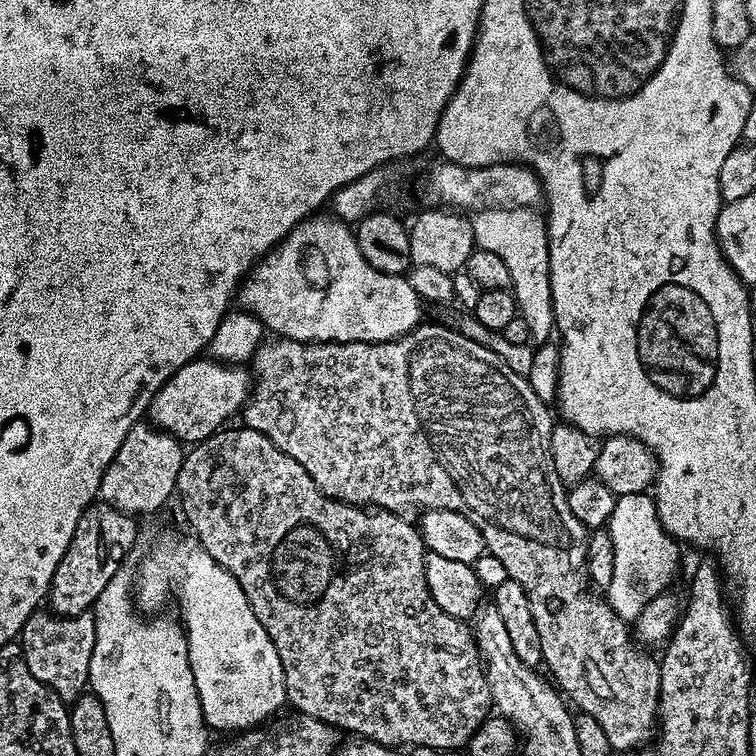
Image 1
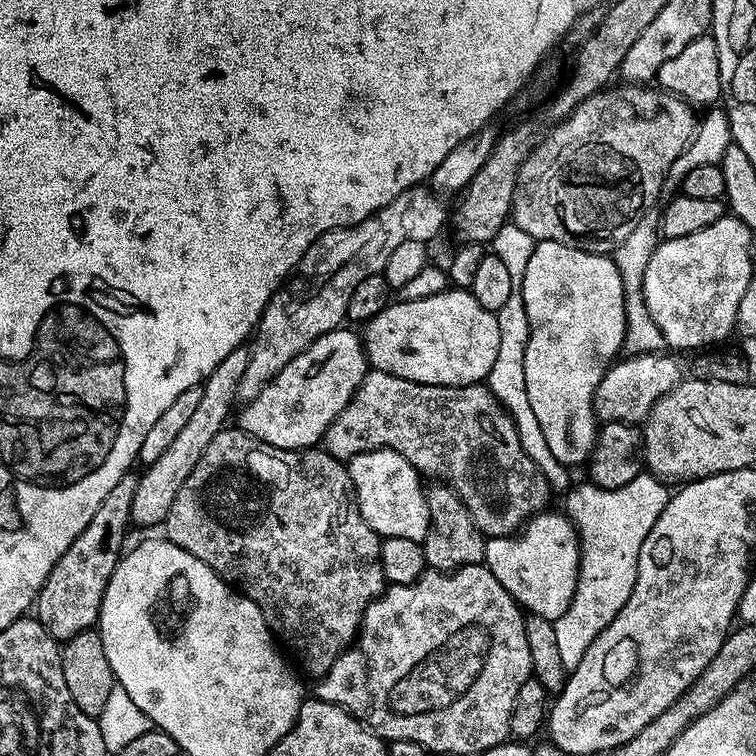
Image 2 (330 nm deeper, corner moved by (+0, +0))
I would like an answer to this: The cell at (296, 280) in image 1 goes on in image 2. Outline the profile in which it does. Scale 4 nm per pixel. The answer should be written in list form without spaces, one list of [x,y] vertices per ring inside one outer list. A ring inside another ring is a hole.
[[[447,290],[432,297],[422,298],[420,301],[397,299],[378,314],[374,314],[374,318],[370,318],[363,325],[364,355],[375,371],[389,372],[415,384],[455,388],[478,384],[487,381],[494,366],[494,358],[498,358],[498,330],[502,324],[496,320],[499,320],[497,313],[478,306],[478,302],[468,290]]]

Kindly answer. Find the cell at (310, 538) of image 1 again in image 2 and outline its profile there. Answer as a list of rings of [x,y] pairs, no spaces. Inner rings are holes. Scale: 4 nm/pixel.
[[[236,426],[225,427],[224,431],[218,433],[214,438],[214,442],[210,442],[210,446],[206,446],[202,458],[198,458],[198,466],[194,466],[194,470],[190,470],[190,478],[186,478],[186,482],[182,482],[182,490],[178,490],[178,494],[174,498],[174,506],[170,506],[168,516],[162,525],[162,531],[164,531],[163,535],[166,539],[174,542],[174,546],[180,546],[182,550],[194,554],[194,558],[206,562],[206,566],[213,568],[223,580],[227,580],[229,584],[252,599],[258,606],[258,610],[262,610],[268,623],[268,629],[272,631],[273,636],[289,653],[292,651],[300,659],[301,666],[312,675],[312,678],[325,676],[330,670],[330,666],[334,666],[338,657],[356,639],[368,603],[377,600],[386,587],[383,567],[380,564],[382,540],[376,535],[376,531],[365,522],[362,514],[356,508],[352,479],[348,476],[347,467],[323,450],[275,448],[264,444],[261,440],[255,440],[253,436],[240,431]]]

